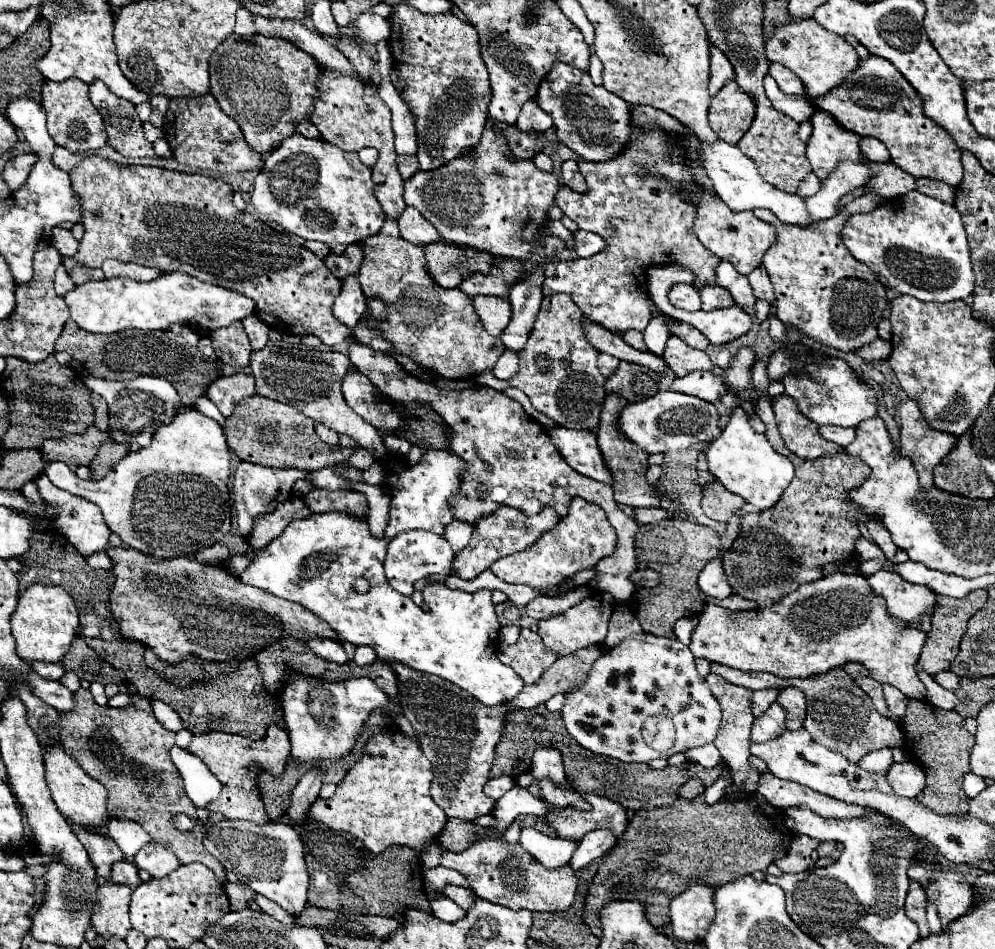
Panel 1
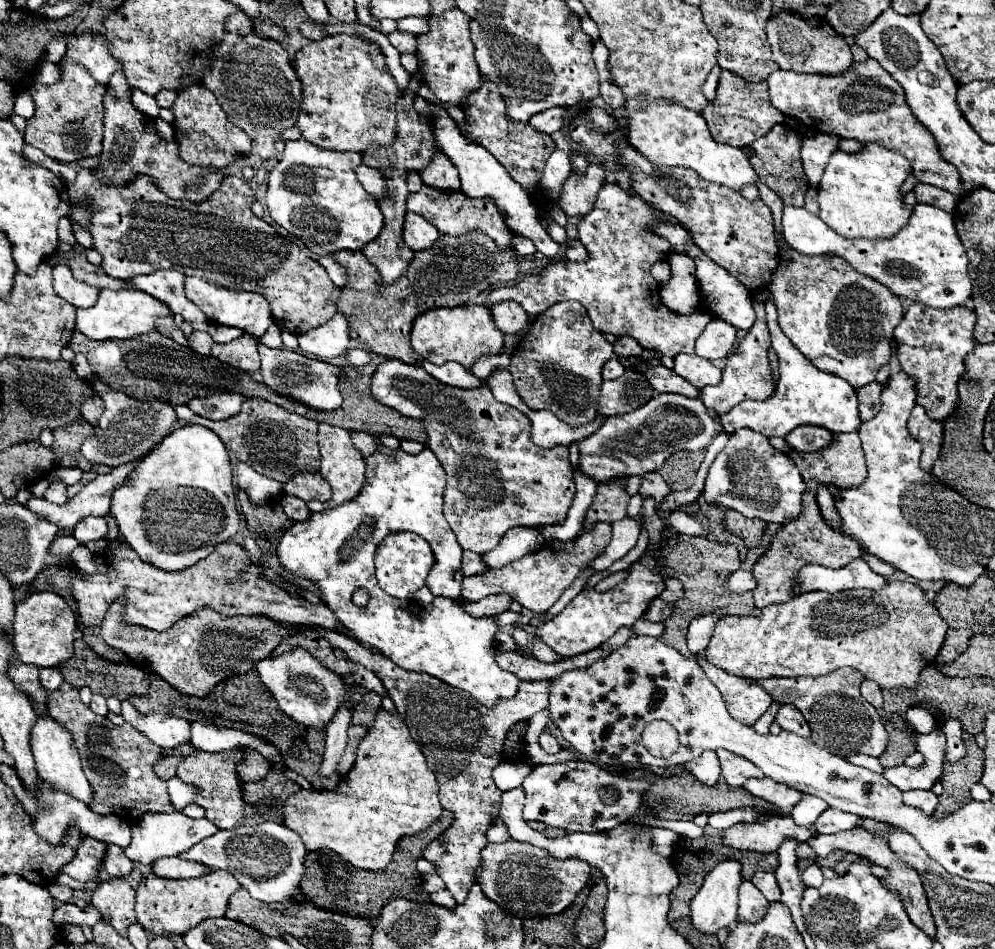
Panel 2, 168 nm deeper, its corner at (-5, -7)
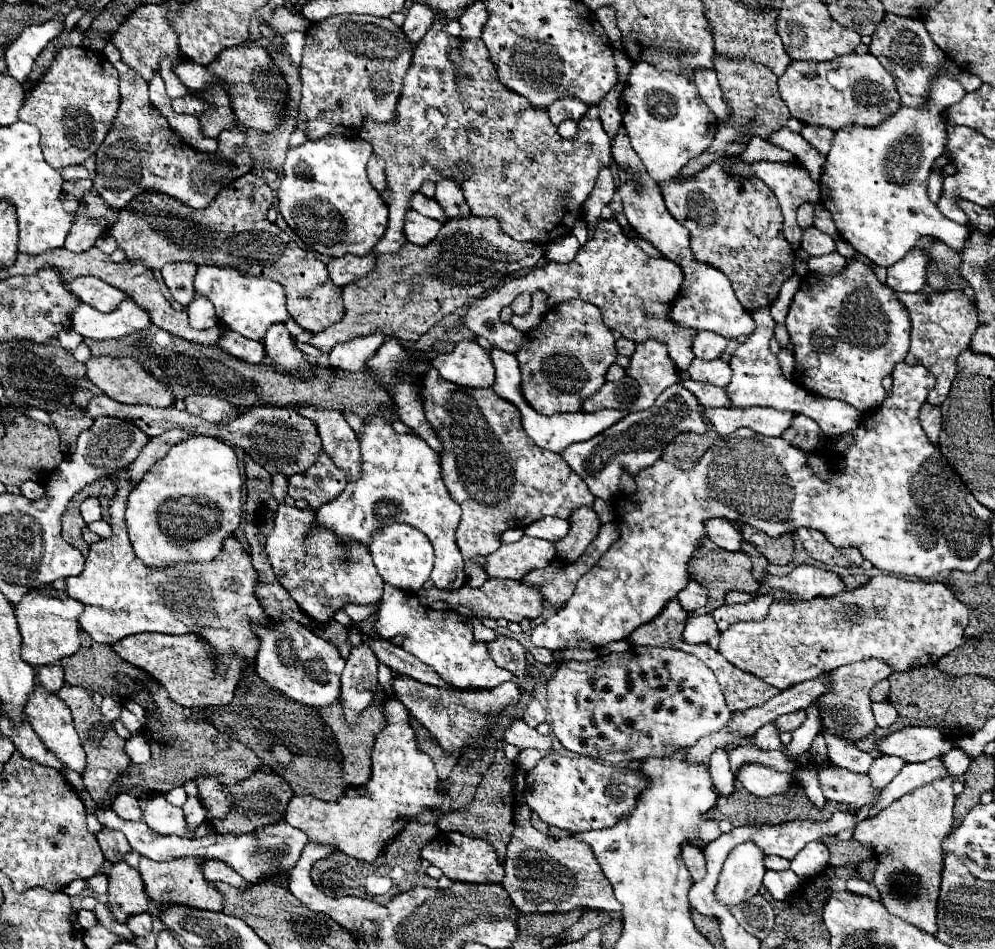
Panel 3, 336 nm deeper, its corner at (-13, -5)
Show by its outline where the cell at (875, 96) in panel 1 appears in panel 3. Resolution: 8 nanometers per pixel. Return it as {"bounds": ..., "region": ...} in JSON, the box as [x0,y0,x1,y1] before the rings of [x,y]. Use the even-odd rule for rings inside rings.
{"bounds":[779,54,899,130],"region":[[[845,54],[841,58],[835,58],[831,62],[791,62],[783,76],[779,76],[779,94],[785,100],[789,112],[793,118],[797,118],[803,124],[815,124],[815,126],[827,126],[831,130],[839,130],[841,126],[877,126],[881,118],[887,118],[897,110],[899,94],[893,86],[893,78],[877,58],[871,54]]]}

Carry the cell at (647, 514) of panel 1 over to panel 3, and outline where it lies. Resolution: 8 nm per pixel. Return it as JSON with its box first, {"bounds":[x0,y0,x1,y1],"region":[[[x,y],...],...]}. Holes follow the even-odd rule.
{"bounds":[705,518,743,552],"region":[[[715,518],[715,520],[709,520],[705,528],[707,528],[709,538],[717,546],[721,546],[721,548],[725,548],[729,552],[739,552],[741,550],[743,536],[741,536],[741,532],[731,522],[725,522],[725,520],[717,520]]]}

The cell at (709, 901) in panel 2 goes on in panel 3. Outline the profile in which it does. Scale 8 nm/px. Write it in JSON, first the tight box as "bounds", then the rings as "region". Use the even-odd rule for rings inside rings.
{"bounds":[715,842,767,906],"region":[[[755,842],[735,846],[723,862],[723,872],[715,892],[717,898],[727,906],[735,906],[755,896],[761,888],[763,874],[767,872],[763,858],[765,854]]]}

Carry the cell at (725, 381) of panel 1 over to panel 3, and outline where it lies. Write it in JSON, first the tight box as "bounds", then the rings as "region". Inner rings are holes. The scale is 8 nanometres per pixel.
{"bounds":[727,306,861,436],"region":[[[765,306],[761,310],[755,310],[751,316],[753,316],[757,328],[747,338],[747,342],[741,344],[733,352],[731,362],[729,362],[731,370],[733,370],[733,378],[727,386],[731,404],[733,406],[765,406],[765,408],[805,414],[805,416],[813,418],[827,436],[841,436],[853,428],[857,428],[861,414],[857,410],[853,410],[853,406],[849,406],[845,402],[837,402],[837,400],[817,398],[817,396],[809,394],[807,390],[801,390],[801,386],[797,386],[793,380],[789,380],[781,372],[777,356],[771,354],[771,350],[769,350],[769,340],[773,338],[773,328],[775,328],[775,320],[771,318],[769,308]]]}

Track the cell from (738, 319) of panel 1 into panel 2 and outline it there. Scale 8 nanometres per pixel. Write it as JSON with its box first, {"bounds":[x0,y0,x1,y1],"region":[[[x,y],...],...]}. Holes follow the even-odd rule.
{"bounds":[695,318,737,360],"region":[[[713,318],[695,344],[695,354],[707,360],[723,360],[737,340],[737,328],[721,318]]]}

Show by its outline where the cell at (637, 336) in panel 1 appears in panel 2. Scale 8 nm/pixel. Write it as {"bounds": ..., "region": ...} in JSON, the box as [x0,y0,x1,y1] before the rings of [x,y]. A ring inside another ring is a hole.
{"bounds":[613,336,643,358],"region":[[[619,336],[613,346],[615,346],[615,354],[619,358],[631,358],[631,356],[641,356],[643,354],[641,344],[631,336]]]}

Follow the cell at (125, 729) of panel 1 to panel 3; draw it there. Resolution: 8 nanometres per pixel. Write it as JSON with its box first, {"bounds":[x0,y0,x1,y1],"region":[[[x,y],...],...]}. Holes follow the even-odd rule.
{"bounds":[57,686,131,802],"region":[[[63,686],[57,696],[63,698],[63,702],[67,702],[67,706],[71,708],[73,712],[73,722],[75,722],[75,730],[81,738],[81,744],[85,748],[85,754],[87,754],[87,764],[85,764],[85,772],[81,774],[91,798],[95,802],[101,802],[105,800],[105,788],[109,784],[115,782],[115,778],[121,776],[121,770],[125,770],[125,766],[131,764],[129,756],[125,754],[125,740],[117,736],[115,728],[113,728],[113,722],[109,722],[101,710],[93,704],[93,698],[89,692],[85,692],[83,688],[77,688],[77,686]]]}

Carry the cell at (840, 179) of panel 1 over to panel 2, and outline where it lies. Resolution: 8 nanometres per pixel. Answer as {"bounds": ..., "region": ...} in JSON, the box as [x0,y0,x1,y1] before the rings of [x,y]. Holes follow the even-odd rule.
{"bounds":[819,144,913,238],"region":[[[865,144],[857,154],[835,152],[819,182],[819,218],[845,238],[893,236],[913,212],[903,206],[903,196],[899,194],[909,172],[905,156],[877,144]]]}

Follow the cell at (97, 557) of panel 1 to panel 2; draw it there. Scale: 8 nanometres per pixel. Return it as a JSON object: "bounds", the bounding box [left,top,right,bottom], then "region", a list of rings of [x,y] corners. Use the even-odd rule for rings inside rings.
{"bounds":[71,544,95,574],"region":[[[83,544],[73,550],[71,560],[73,560],[73,564],[75,564],[79,570],[83,570],[83,572],[87,572],[87,574],[93,574],[93,572],[95,572],[93,554],[91,554],[91,550],[89,550],[87,546],[83,546]]]}

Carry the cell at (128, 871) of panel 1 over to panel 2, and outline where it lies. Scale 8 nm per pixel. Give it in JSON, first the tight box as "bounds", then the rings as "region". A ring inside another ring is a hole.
{"bounds":[105,846,133,878],"region":[[[109,846],[109,856],[105,856],[105,870],[109,878],[129,878],[133,872],[133,862],[123,854],[121,848]]]}

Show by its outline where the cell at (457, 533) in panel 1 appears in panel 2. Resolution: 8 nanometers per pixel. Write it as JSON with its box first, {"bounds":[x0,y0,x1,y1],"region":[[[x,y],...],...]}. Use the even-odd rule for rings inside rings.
{"bounds":[461,552,485,576],"region":[[[463,552],[463,562],[461,562],[461,572],[463,576],[473,576],[485,572],[485,564],[481,564],[481,556],[477,552]]]}

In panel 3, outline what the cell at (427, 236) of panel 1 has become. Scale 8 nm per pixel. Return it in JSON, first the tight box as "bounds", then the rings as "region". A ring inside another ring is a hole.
{"bounds":[403,210,441,246],"region":[[[409,210],[409,212],[405,214],[403,234],[405,234],[407,242],[413,242],[413,244],[417,244],[417,246],[425,246],[425,244],[429,244],[429,242],[437,236],[439,228],[441,228],[441,222],[439,222],[439,220],[421,216],[421,214],[415,212],[415,210]]]}

